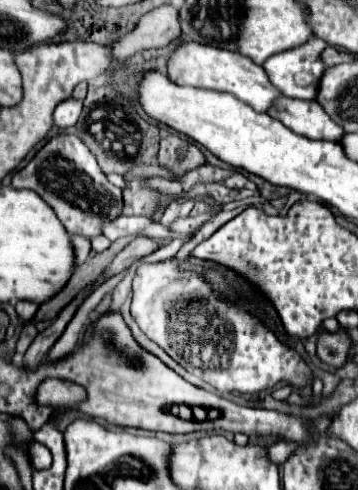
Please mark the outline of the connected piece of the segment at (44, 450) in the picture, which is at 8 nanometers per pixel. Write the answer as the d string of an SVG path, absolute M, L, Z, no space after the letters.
M34 439L30 445L30 455L32 464L36 469L47 469L52 464L52 455L48 448Z

